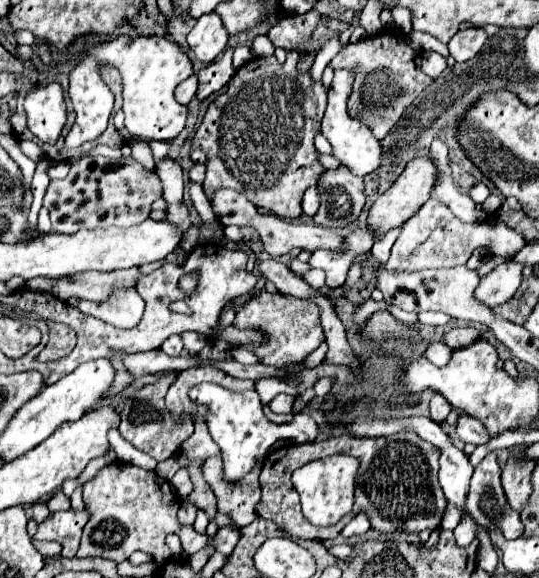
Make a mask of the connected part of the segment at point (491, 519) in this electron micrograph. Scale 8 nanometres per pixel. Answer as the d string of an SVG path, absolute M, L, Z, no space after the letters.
M489 453L475 467L467 507L481 525L495 525L507 539L517 539L523 533L523 525L519 521L519 513L509 509L499 477L501 469L497 465L497 457L495 453Z

